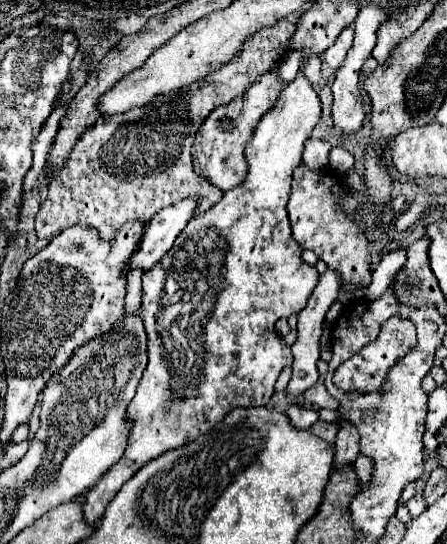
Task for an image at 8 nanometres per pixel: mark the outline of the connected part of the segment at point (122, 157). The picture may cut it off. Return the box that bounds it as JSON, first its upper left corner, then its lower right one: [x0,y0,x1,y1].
[36,28,282,240]

